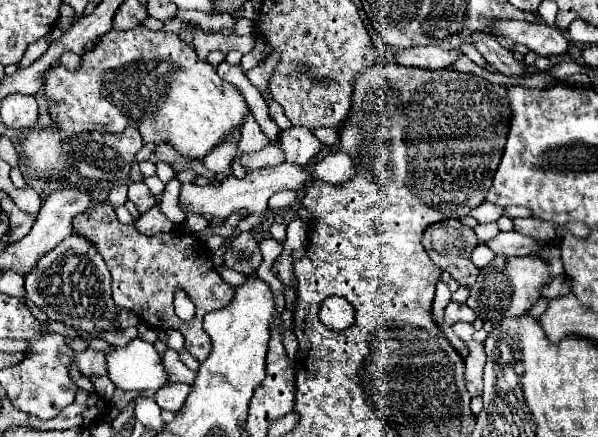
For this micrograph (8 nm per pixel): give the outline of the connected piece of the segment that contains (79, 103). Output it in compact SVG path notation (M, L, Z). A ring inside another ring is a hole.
M139 25L139 27L131 29L131 31L109 31L109 33L105 33L105 35L99 39L99 43L97 43L89 53L85 53L85 57L81 59L79 69L75 69L75 71L69 71L69 69L67 69L65 65L61 65L61 63L59 63L59 65L53 65L53 67L49 69L47 77L45 77L45 97L47 97L47 103L49 103L49 117L51 117L53 123L51 123L49 127L43 127L43 129L41 129L41 127L31 127L29 131L21 131L21 133L19 133L19 153L21 153L21 159L25 161L25 165L27 165L27 169L29 169L29 177L41 179L41 181L67 181L67 185L71 185L71 187L83 187L85 191L93 191L99 181L97 181L97 179L85 179L85 177L77 171L77 165L75 165L75 161L73 161L71 151L65 151L65 149L63 149L63 143L75 139L75 135L91 133L91 131L99 131L99 133L119 133L119 131L123 131L125 127L135 127L135 129L139 129L139 133L141 133L141 137L143 137L145 143L171 143L183 157L203 159L211 149L215 149L221 141L225 141L235 129L239 129L239 127L245 123L245 117L247 117L247 113L249 113L249 105L247 105L243 93L241 93L237 87L233 87L231 83L223 81L223 79L217 75L217 67L213 67L211 63L199 59L197 53L195 53L195 49L193 49L189 43L185 43L183 39L179 39L175 33L151 31L151 29L143 27L143 25Z

